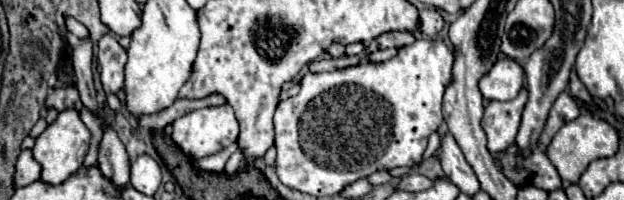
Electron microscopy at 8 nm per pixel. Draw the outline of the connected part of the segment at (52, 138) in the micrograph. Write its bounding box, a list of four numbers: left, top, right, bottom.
[32,110,90,184]

